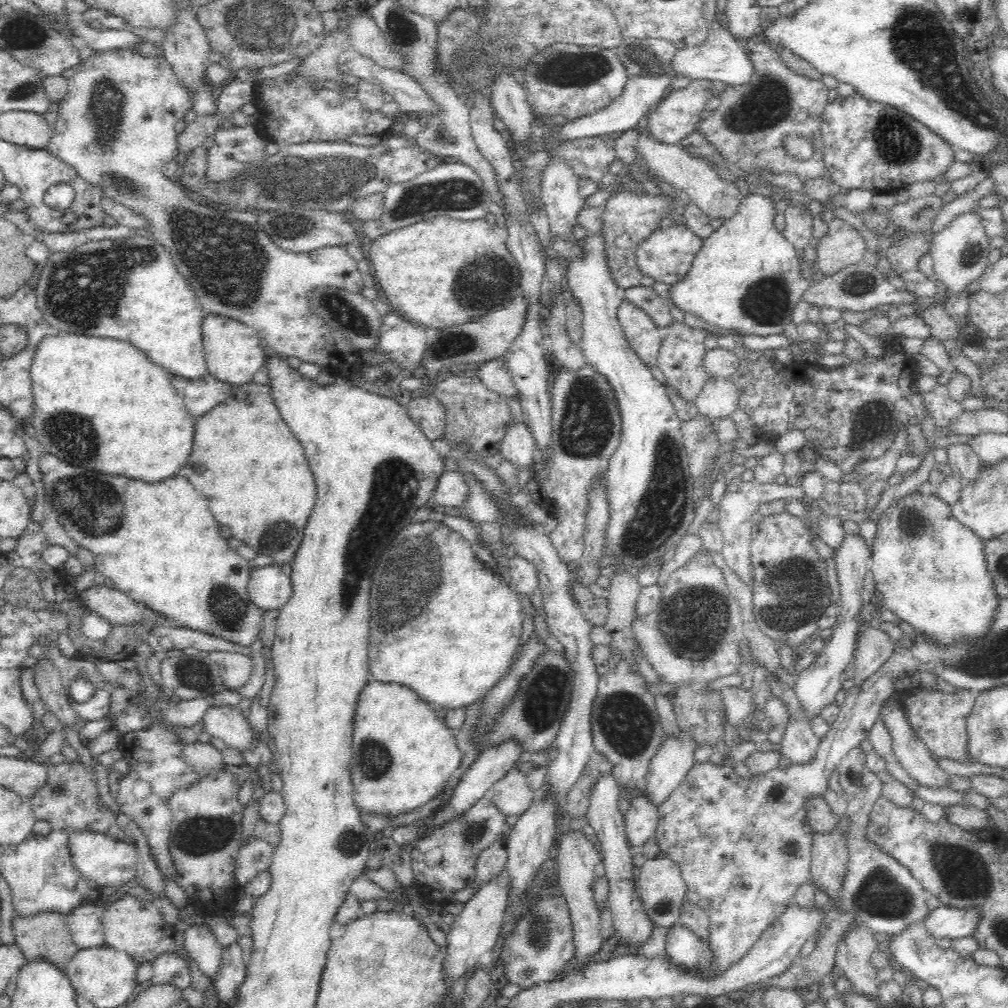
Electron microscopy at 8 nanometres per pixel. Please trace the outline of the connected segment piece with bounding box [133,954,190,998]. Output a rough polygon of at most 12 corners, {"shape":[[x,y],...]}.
{"shape":[[174,954],[151,962],[153,974],[138,983],[133,998],[155,983],[190,983],[187,962]]}

